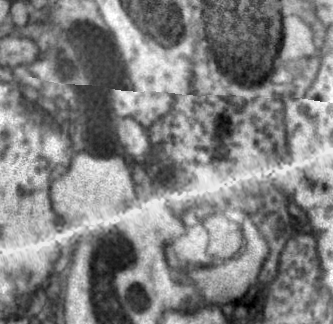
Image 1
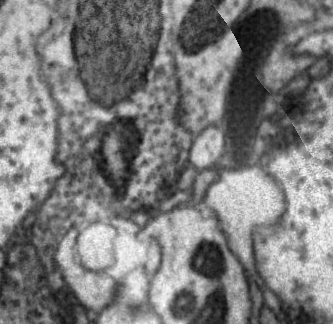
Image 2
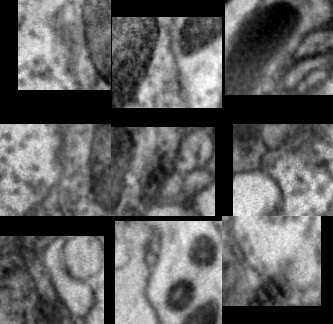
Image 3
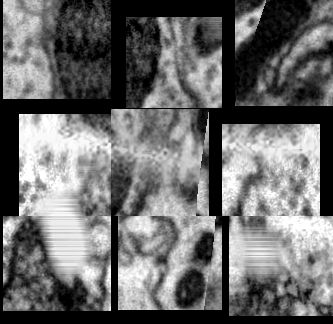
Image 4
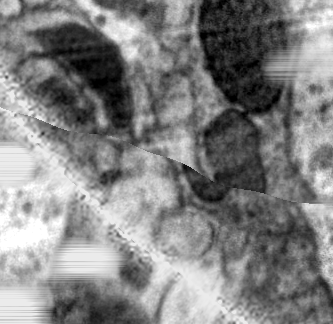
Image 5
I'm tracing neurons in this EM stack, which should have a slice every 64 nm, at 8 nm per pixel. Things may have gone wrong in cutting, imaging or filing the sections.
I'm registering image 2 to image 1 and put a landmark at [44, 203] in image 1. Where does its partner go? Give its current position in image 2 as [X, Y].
[292, 218]

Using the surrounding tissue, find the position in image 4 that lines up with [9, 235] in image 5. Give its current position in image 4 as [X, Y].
[320, 222]

